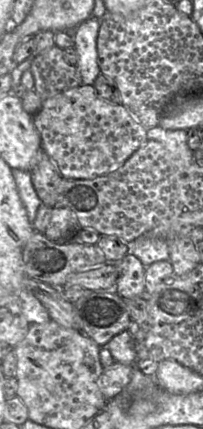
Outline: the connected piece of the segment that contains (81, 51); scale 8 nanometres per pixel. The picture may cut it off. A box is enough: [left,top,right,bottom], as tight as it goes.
[73,17,101,85]

